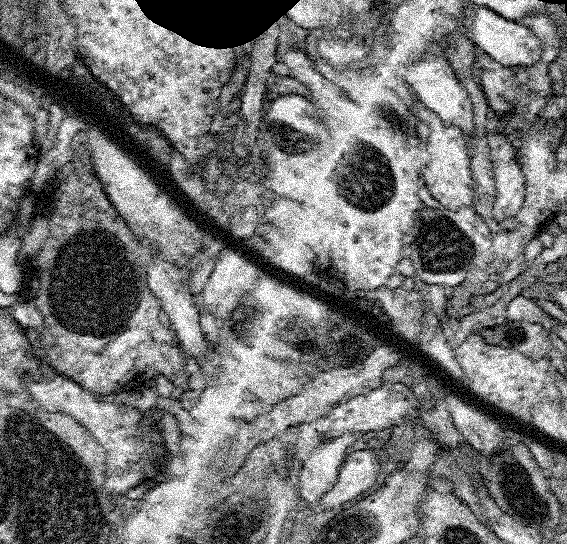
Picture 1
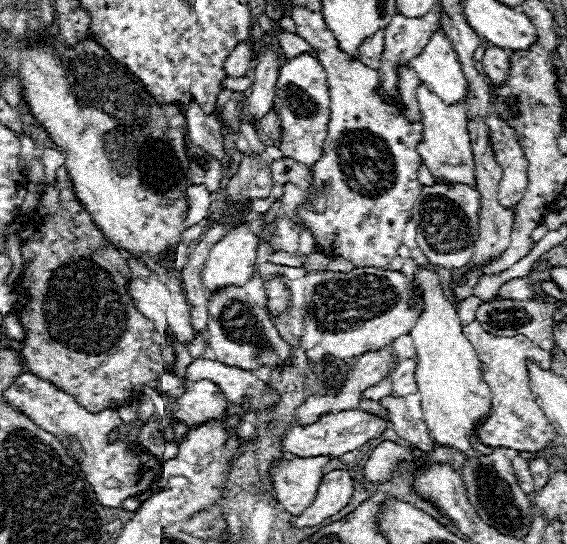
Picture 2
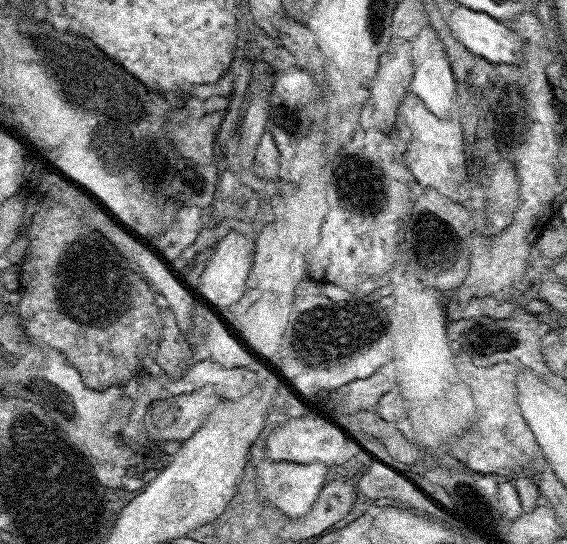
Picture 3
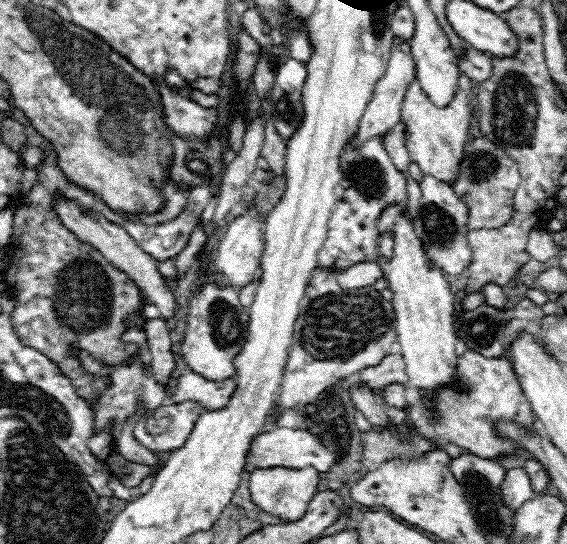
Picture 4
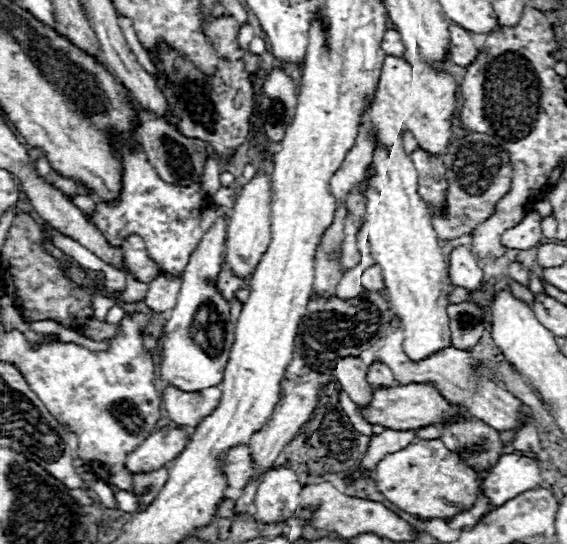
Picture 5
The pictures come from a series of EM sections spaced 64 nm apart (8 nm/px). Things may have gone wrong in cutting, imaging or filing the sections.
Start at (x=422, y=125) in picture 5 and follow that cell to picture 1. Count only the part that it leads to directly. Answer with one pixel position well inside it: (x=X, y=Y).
(x=449, y=178)

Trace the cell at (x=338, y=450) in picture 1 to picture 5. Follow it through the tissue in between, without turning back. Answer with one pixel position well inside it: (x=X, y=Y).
(x=280, y=496)

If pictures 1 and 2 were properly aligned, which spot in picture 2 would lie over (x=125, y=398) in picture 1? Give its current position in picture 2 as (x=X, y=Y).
(x=122, y=413)

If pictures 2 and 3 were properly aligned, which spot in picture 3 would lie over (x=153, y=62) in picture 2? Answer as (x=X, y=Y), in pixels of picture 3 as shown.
(x=148, y=55)

